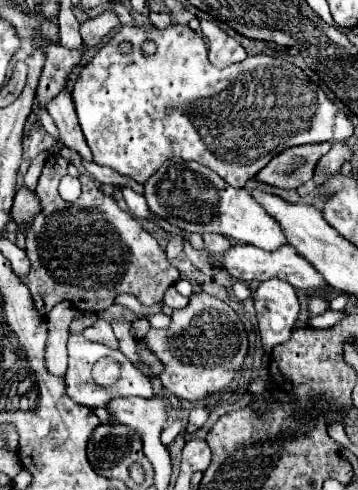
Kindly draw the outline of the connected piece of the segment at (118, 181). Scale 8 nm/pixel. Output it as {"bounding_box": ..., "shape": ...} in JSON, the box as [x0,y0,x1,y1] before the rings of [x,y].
{"bounding_box":[81,157,143,195],"shape":[[[82,157],[81,162],[86,171],[93,177],[96,182],[109,185],[120,185],[121,187],[128,186],[135,192],[143,195],[143,185],[136,183],[133,179],[124,177],[109,167],[100,166],[94,162],[88,162]]]}

